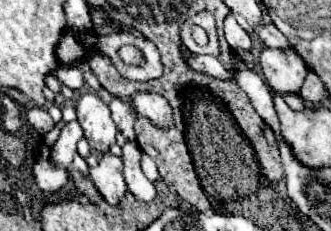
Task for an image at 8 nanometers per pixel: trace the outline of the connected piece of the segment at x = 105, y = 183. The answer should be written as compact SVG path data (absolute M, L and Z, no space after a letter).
M104 153L98 167L90 169L90 179L94 181L96 189L110 205L118 205L126 193L126 181L122 175L122 159L110 153Z

